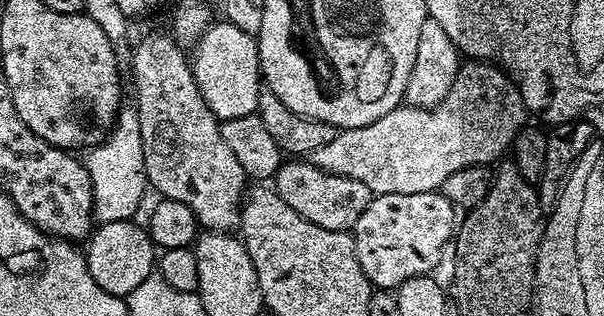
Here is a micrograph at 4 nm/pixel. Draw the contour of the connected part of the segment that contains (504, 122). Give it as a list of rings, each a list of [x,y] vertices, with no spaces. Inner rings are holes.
[[[466,61],[461,64],[457,77],[452,81],[450,92],[433,109],[426,110],[422,107],[399,105],[396,109],[384,113],[384,117],[372,121],[372,125],[368,125],[367,127],[348,127],[339,130],[334,140],[328,141],[328,145],[320,145],[320,149],[313,151],[308,156],[308,159],[309,162],[316,164],[320,169],[331,171],[340,177],[352,177],[352,181],[364,181],[364,185],[368,185],[368,189],[374,195],[387,195],[388,193],[428,193],[429,191],[441,189],[444,181],[448,181],[448,177],[452,177],[452,173],[457,173],[458,170],[465,167],[480,167],[493,164],[493,159],[500,158],[502,151],[509,152],[519,131],[527,126],[528,119],[526,118],[528,118],[528,112],[524,101],[520,97],[518,87],[510,80],[509,75],[503,72],[501,66],[495,65],[490,61]]]

